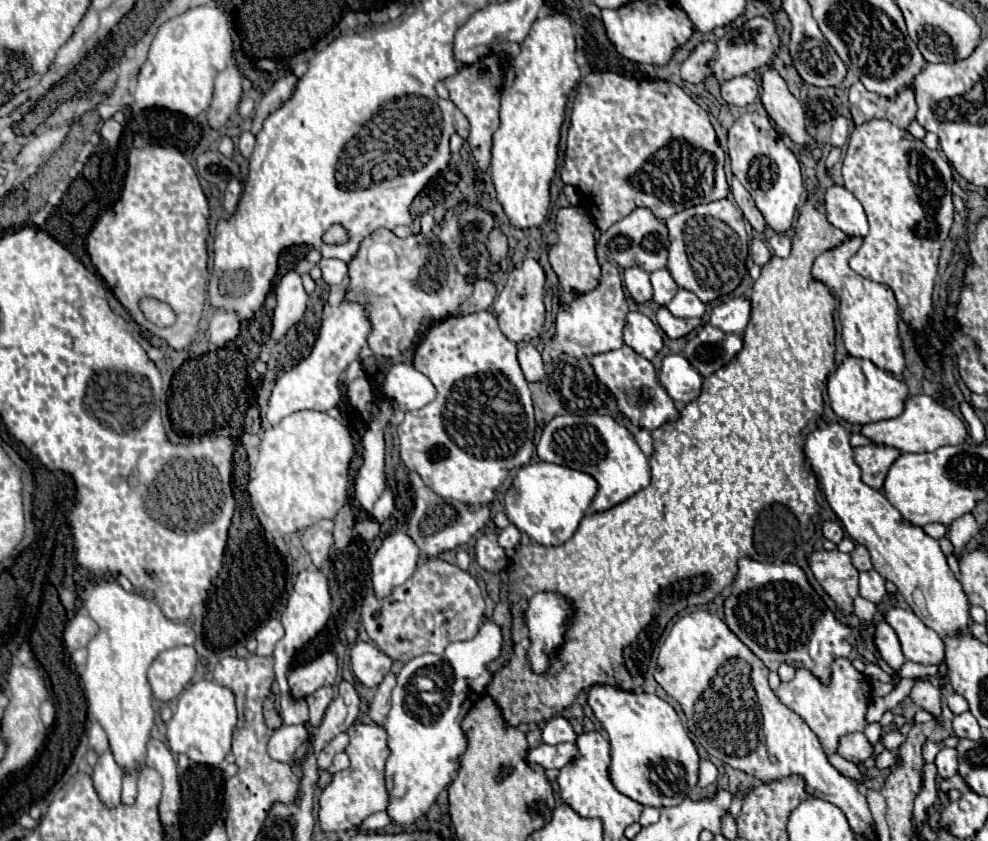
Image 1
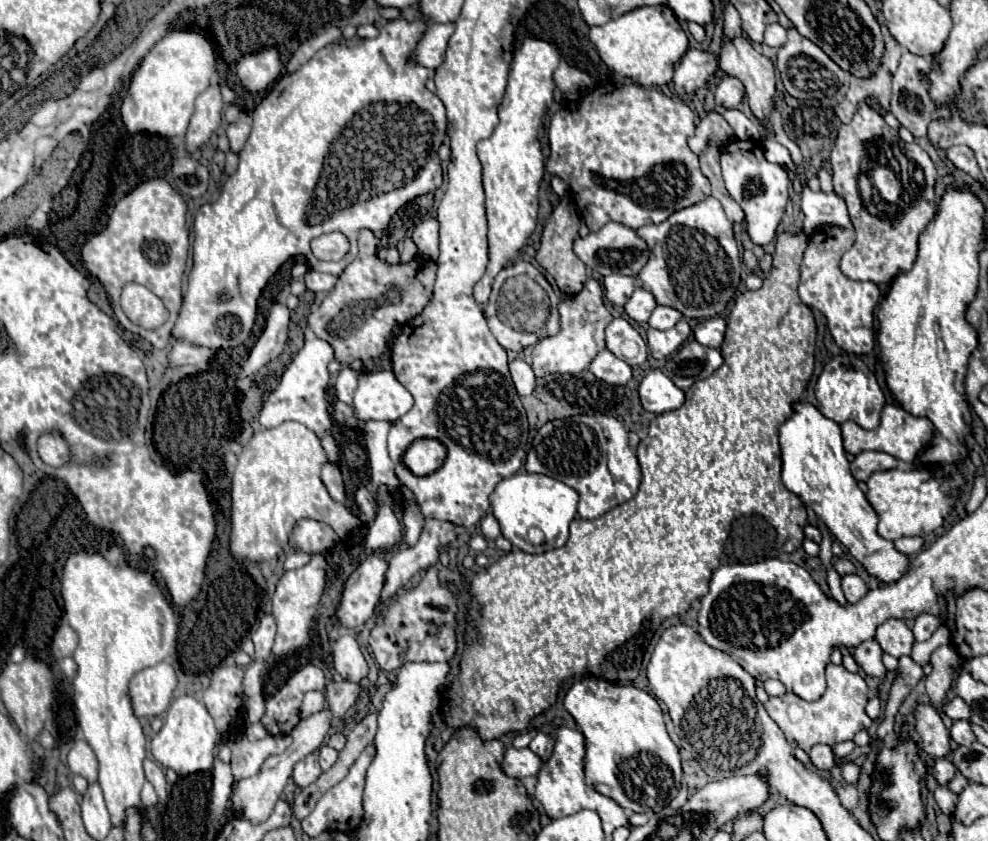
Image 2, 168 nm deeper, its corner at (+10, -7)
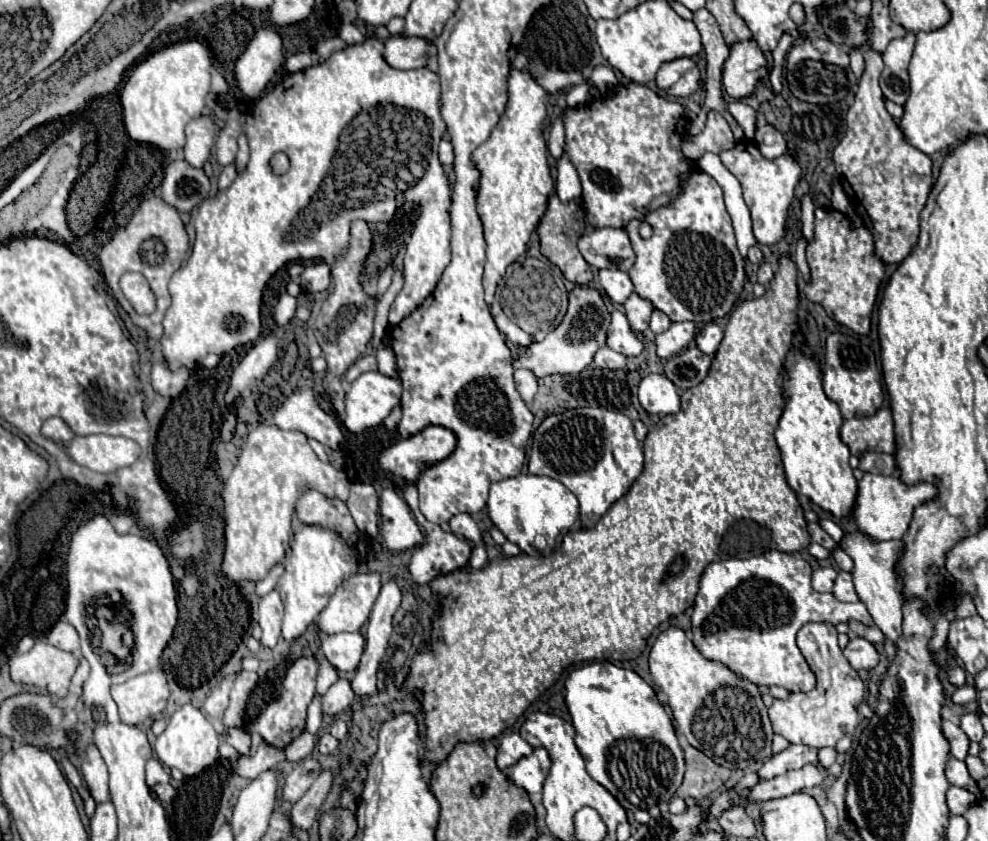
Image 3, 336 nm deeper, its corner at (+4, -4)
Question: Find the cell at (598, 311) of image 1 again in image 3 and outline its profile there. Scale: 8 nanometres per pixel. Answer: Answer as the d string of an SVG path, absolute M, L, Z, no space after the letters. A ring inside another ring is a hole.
M575 285L569 293L569 309L563 317L563 321L541 341L541 343L531 343L527 351L513 361L515 369L529 369L535 373L535 377L545 377L545 375L577 375L581 373L587 365L593 363L593 355L597 349L605 345L607 337L607 327L609 327L611 315L601 299L601 293L593 287L579 287Z

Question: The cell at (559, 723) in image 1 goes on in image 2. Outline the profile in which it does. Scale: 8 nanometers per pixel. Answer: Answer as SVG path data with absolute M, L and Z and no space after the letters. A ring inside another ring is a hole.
M537 732L537 736L531 740L529 748L539 754L543 760L549 760L551 752L553 752L553 736L547 732Z

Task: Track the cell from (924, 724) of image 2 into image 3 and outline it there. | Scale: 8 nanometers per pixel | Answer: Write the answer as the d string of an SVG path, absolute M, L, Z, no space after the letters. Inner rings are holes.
M943 721L943 733L951 745L951 755L957 759L965 759L969 751L969 737L963 733L963 729L951 721Z

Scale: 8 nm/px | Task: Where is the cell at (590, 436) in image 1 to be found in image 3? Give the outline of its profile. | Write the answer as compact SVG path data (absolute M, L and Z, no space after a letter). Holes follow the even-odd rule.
M579 407L549 415L533 435L529 473L561 481L579 499L581 529L595 527L605 511L627 493L643 471L643 449L633 433L633 423L621 410Z

